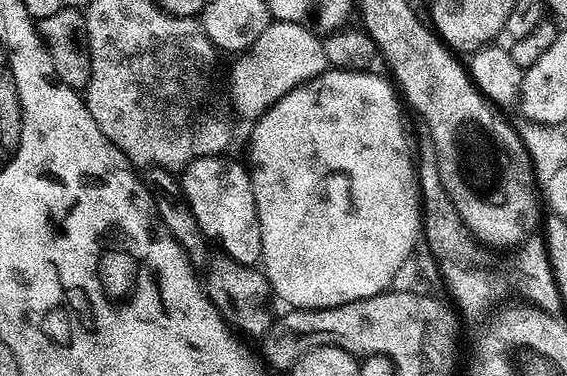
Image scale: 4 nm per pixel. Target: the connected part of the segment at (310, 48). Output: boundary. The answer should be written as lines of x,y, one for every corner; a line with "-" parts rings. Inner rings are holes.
286,20
269,23
267,30
263,30
263,34
259,34
259,38
255,38
253,45
234,59
237,61
234,62
233,69
229,72
229,96
233,99
234,110
239,115
246,116
249,122
256,121
271,105
279,102
279,98
287,95
292,88
297,88
300,84
305,84
321,75
327,68
321,41
322,37
318,33
305,28
302,24
292,24

